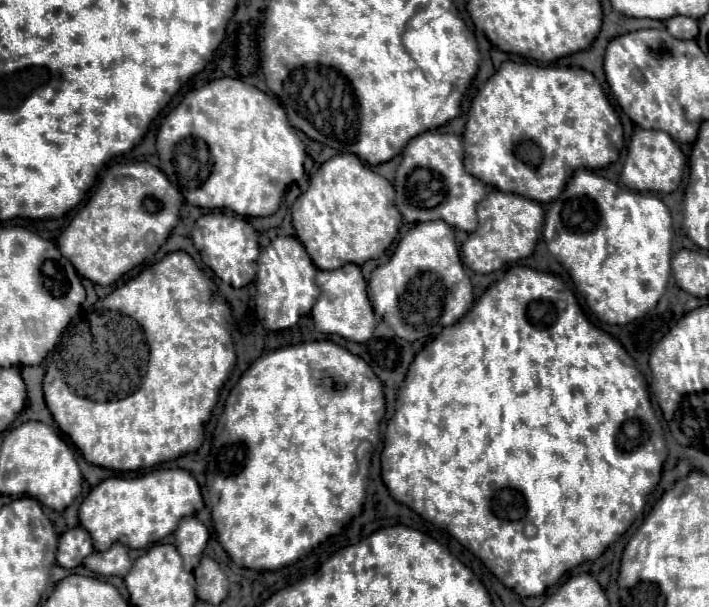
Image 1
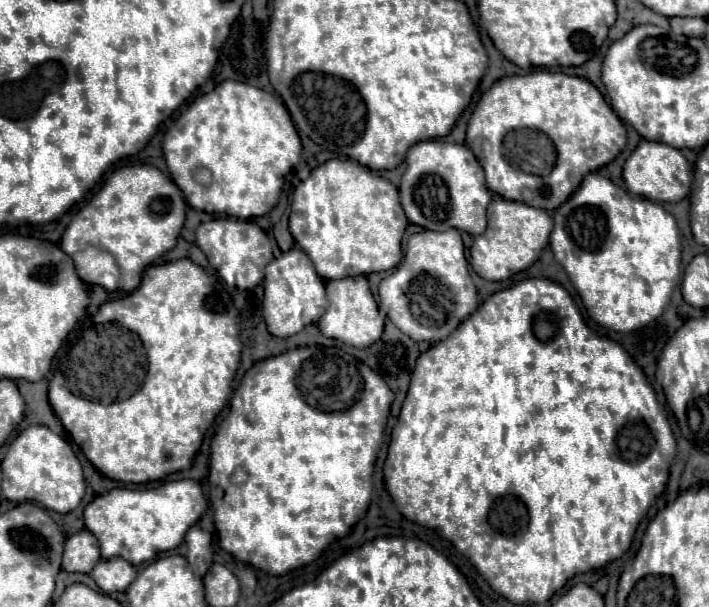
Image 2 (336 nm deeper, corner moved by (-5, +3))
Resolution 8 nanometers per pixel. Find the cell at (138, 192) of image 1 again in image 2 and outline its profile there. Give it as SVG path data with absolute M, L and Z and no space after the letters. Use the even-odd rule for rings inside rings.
M127 165L113 171L101 191L71 219L61 249L71 255L77 275L107 291L133 291L143 271L175 247L187 203L179 187L153 165Z

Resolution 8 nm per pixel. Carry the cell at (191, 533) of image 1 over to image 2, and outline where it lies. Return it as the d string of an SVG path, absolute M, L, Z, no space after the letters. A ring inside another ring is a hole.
M193 525L185 537L185 543L189 547L187 553L187 561L191 565L191 569L203 577L207 573L207 569L213 563L213 549L211 549L211 533L203 531L199 525Z

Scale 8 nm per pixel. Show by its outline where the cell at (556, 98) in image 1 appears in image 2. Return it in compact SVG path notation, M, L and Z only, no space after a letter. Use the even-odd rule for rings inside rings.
M551 71L503 77L493 83L493 87L479 99L469 119L465 139L465 145L469 145L485 171L487 189L503 199L521 201L545 211L553 211L563 205L579 187L583 175L611 163L623 151L625 143L627 135L621 119L605 103L603 95L593 83L581 77Z

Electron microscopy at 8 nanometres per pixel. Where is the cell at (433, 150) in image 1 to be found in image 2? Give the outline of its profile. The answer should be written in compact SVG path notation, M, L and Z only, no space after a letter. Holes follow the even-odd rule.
M421 141L409 149L405 163L407 169L401 177L399 195L411 223L431 231L447 231L451 227L467 231L469 235L481 235L485 231L485 209L491 201L491 193L485 187L485 175L479 161L465 145Z

